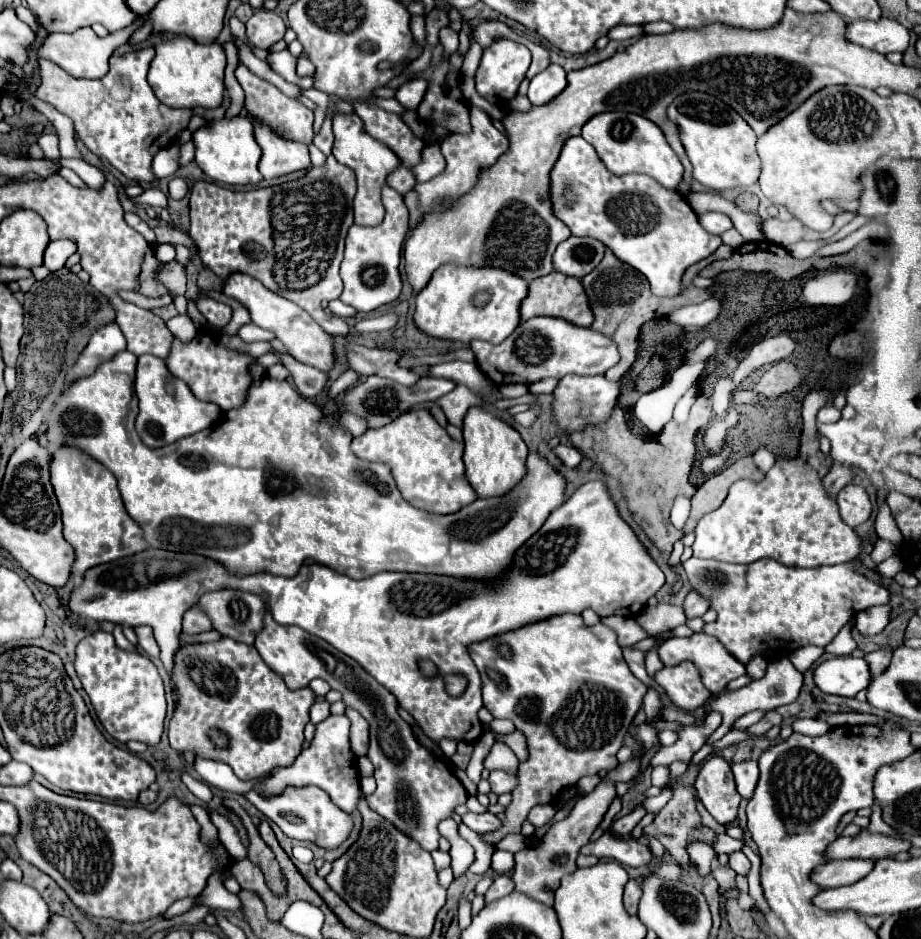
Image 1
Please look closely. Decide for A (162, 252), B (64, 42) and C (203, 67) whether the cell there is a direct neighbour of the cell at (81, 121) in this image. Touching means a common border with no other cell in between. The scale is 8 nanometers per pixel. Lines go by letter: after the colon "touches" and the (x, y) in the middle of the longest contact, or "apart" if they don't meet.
A: apart
B: touches (74, 75)
C: touches (163, 102)

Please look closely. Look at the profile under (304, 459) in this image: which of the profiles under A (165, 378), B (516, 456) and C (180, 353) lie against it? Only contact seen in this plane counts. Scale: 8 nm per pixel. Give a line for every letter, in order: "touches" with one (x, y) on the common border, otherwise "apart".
A: touches (179, 438)
B: touches (514, 485)
C: touches (243, 402)

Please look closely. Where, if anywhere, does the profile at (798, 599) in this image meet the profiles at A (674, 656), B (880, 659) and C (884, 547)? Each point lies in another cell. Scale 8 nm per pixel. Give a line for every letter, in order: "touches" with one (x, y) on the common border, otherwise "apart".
A: touches (724, 648)
B: apart
C: apart

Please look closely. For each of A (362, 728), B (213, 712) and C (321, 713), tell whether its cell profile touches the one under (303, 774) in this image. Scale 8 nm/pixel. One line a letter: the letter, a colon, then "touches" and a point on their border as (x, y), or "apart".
A: touches (349, 736)
B: touches (291, 764)
C: touches (324, 719)

